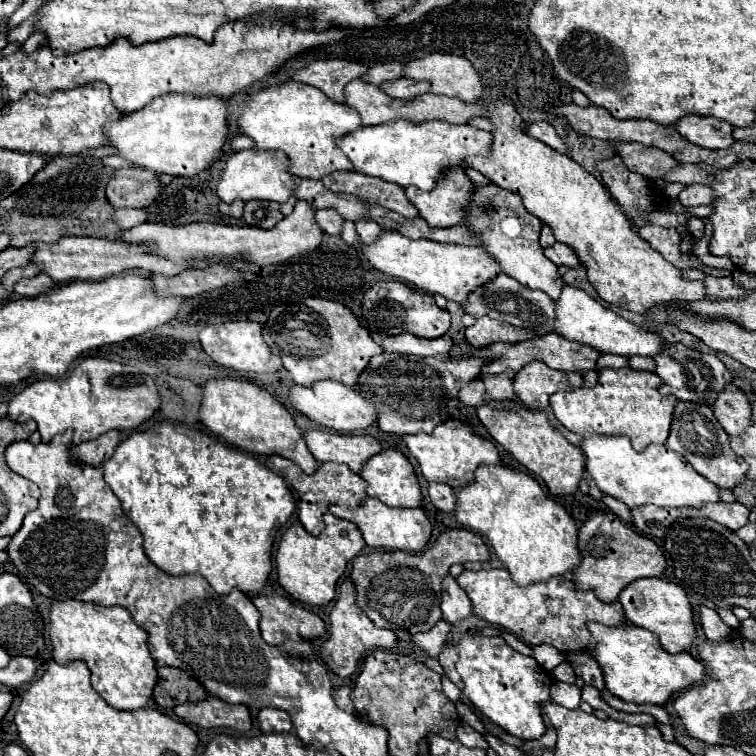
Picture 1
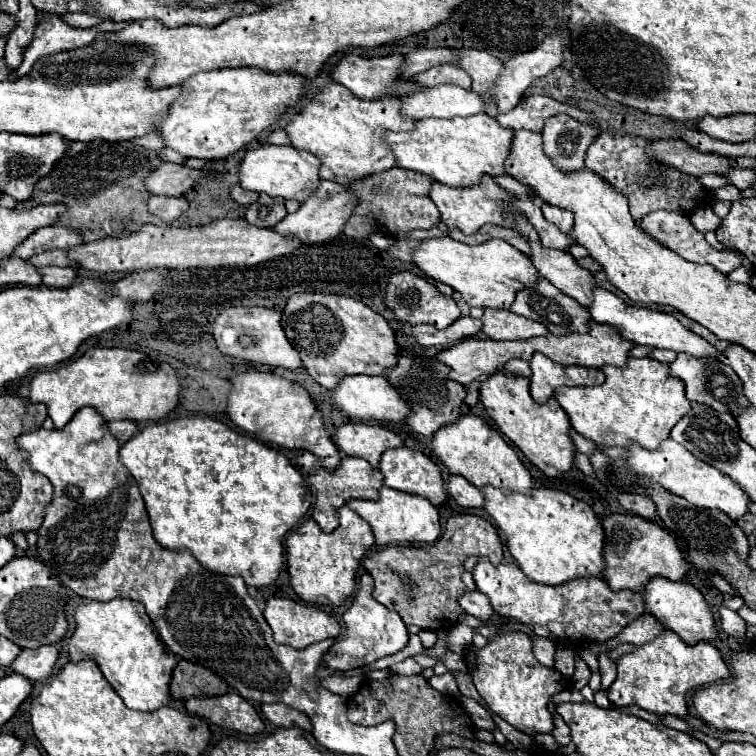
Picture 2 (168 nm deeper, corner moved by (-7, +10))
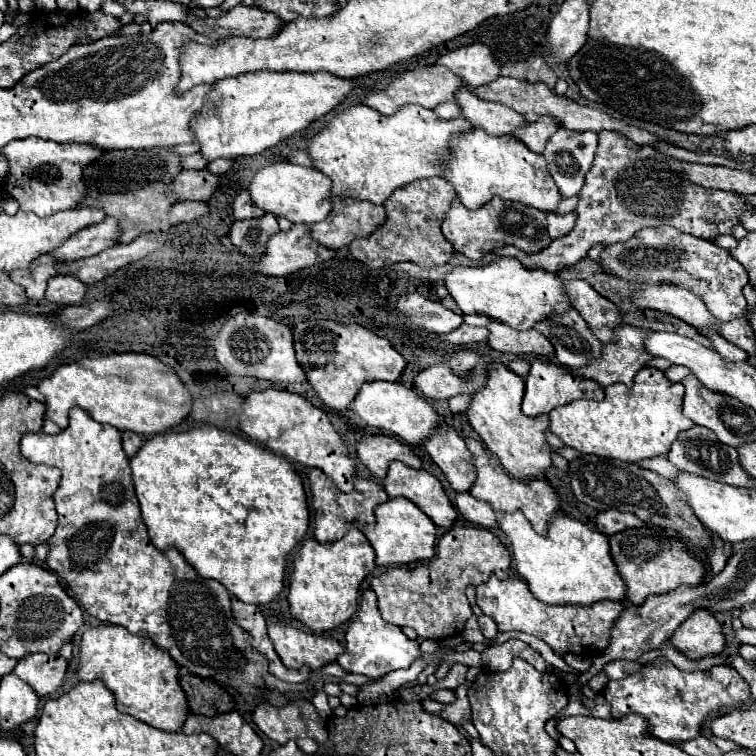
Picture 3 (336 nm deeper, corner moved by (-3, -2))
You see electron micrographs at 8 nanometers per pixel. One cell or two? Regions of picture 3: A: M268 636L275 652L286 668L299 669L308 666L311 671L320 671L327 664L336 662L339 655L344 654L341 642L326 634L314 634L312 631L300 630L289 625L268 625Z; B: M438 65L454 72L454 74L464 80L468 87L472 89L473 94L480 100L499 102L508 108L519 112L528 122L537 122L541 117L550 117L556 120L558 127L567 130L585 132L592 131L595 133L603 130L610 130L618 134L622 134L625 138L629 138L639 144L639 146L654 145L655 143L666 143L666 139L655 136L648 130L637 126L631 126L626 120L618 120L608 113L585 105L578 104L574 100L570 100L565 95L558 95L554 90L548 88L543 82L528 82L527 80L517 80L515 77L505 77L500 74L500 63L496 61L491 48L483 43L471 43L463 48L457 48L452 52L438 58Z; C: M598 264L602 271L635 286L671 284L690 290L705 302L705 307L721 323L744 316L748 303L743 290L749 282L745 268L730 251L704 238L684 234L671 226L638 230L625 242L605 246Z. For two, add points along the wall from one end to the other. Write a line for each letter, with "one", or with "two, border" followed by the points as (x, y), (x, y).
A: one
B: two, border (499, 75), (489, 83), (472, 89)
C: one

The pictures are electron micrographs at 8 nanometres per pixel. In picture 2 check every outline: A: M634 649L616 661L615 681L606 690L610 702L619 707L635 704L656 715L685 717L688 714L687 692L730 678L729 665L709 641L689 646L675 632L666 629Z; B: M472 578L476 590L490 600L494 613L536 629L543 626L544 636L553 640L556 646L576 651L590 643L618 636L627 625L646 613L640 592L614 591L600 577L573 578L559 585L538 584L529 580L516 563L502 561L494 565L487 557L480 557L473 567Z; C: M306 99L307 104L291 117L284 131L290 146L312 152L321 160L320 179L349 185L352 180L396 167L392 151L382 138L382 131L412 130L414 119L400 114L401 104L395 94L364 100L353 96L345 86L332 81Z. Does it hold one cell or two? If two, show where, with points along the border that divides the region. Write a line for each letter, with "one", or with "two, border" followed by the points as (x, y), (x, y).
A: one
B: one
C: one

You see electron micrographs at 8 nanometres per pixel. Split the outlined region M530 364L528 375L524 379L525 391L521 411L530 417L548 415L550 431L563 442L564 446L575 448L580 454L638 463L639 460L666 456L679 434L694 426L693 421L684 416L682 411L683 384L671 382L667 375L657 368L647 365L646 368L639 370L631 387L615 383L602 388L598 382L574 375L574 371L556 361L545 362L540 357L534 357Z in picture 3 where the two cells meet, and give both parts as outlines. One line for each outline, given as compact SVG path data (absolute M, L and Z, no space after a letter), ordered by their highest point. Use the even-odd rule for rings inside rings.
M534 357L530 364L528 375L524 379L525 391L521 403L521 411L526 416L549 415L551 410L581 399L596 402L604 400L604 388L598 382L574 375L574 371L556 361L545 362L540 357Z
M647 365L646 368L637 372L631 387L622 383L611 384L604 388L604 394L604 400L599 402L581 399L559 406L549 412L549 429L563 442L564 446L575 448L580 454L638 463L639 460L666 456L679 434L694 426L693 421L684 416L682 411L683 384L671 382L667 379L667 375L657 368Z

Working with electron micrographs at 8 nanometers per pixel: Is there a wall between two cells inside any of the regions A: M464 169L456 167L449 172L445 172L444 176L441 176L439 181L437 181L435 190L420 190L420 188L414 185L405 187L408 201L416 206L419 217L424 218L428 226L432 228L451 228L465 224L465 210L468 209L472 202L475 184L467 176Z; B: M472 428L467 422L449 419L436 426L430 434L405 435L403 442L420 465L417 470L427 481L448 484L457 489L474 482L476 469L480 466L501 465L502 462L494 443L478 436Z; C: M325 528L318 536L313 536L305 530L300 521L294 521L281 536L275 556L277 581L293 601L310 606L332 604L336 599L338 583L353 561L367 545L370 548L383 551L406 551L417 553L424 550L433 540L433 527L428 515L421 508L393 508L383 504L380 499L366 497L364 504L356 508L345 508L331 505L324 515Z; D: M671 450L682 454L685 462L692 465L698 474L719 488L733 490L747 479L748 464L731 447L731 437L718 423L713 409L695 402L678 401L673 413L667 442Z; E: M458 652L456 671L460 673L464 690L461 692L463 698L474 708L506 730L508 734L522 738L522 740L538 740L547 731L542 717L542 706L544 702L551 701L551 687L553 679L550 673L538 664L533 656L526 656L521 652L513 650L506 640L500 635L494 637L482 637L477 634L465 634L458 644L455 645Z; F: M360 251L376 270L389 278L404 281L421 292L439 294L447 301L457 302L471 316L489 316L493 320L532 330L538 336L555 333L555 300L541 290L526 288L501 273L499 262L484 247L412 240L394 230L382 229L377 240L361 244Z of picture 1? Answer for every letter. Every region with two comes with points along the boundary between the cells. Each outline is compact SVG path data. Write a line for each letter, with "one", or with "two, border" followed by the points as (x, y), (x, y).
A: one
B: one
C: two, border (329, 511), (340, 518), (351, 521), (359, 529), (366, 544)
D: one
E: one
F: two, border (500, 272), (489, 282), (477, 287), (467, 297), (468, 302), (463, 306)

